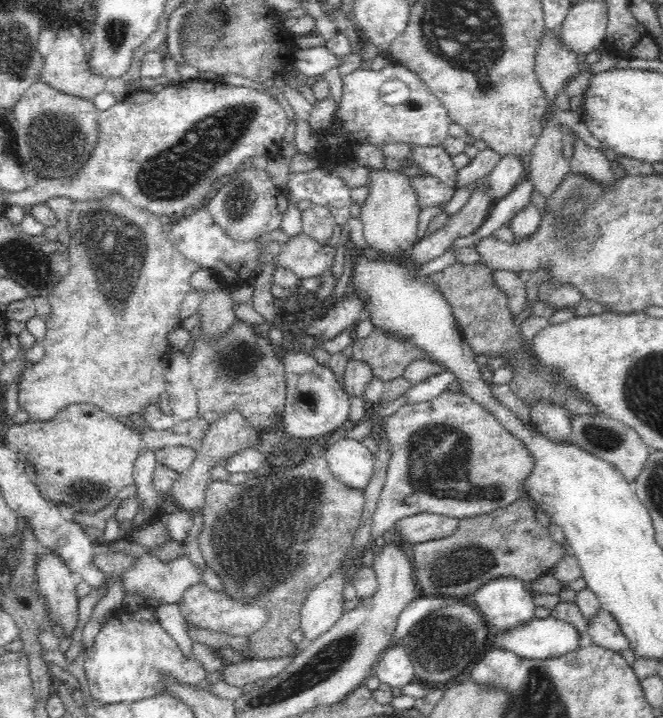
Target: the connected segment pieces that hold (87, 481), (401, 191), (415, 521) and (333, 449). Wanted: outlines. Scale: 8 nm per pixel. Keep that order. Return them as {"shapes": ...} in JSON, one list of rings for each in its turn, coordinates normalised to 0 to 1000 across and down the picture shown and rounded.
{"shapes":[[[[106,561],[97,565],[81,582],[72,588],[41,586],[35,591],[18,589],[11,599],[12,620],[27,628],[38,641],[54,649],[54,674],[63,688],[72,691],[71,696],[81,696],[90,702],[106,702],[112,713],[145,713],[154,710],[178,691],[184,680],[190,680],[202,671],[202,641],[208,638],[208,630],[228,627],[232,631],[241,624],[287,623],[297,625],[315,599],[314,586],[302,581],[284,585],[267,585],[261,596],[255,599],[223,599],[217,607],[210,609],[202,599],[195,597],[170,581],[160,577],[152,567],[139,563]]],[[[557,234],[558,259],[555,259],[555,277],[546,286],[543,305],[549,309],[549,331],[555,343],[567,354],[576,354],[582,359],[603,357],[606,351],[615,351],[630,333],[629,319],[632,315],[633,287],[624,259],[618,258],[618,248],[612,242],[603,242],[594,237],[563,237]]],[[[624,716],[612,719],[600,727],[594,727],[612,758],[630,758],[643,752],[658,749],[673,749],[674,745],[685,744],[685,735],[691,733],[692,721],[679,721],[665,716]]],[[[522,609],[496,621],[490,639],[504,666],[531,681],[549,684],[566,657],[566,631],[532,610]]]]}

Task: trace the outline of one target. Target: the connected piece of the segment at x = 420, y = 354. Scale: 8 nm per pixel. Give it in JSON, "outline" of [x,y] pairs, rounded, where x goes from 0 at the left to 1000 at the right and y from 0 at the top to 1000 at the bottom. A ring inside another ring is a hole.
{"outline":[[[563,457],[552,471],[534,472],[529,481],[532,499],[560,510],[563,524],[579,531],[606,524],[612,510],[624,501],[641,500],[649,503],[647,496],[641,493],[641,487],[627,485],[623,479],[617,479],[614,474],[605,474],[593,465],[584,465],[584,462],[572,460],[572,457]]]}

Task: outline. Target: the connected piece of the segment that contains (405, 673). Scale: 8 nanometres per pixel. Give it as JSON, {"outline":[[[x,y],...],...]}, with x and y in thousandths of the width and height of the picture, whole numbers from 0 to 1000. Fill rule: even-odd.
{"outline":[[[599,896],[587,901],[564,928],[563,937],[573,950],[591,958],[606,960],[626,950],[624,925],[612,909],[611,900]]]}

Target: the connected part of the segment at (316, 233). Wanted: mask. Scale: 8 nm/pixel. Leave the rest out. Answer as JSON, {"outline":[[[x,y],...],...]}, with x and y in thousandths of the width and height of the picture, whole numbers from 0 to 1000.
{"outline":[[[471,286],[456,297],[456,323],[481,337],[486,343],[498,343],[492,336],[504,326],[508,315],[501,295],[484,286]]]}

